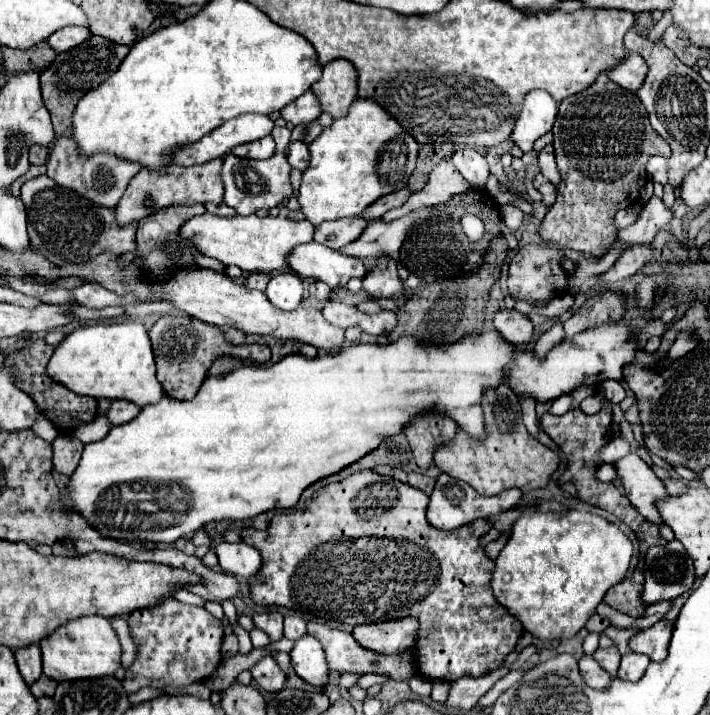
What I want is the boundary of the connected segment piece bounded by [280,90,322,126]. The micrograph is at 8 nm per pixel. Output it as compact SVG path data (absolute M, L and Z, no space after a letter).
M308 90L300 98L290 102L280 114L284 120L298 126L298 124L308 124L308 122L316 120L322 114L322 108L320 108L320 102L314 100L314 94Z

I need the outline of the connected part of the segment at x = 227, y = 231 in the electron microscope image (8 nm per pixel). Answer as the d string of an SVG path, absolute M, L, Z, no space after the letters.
M202 214L184 224L180 228L180 236L190 240L196 250L208 258L214 258L222 262L224 266L238 266L244 272L288 272L286 264L286 254L296 246L304 242L312 242L314 236L314 226L308 220L286 220L280 216L232 216L232 218L222 218L222 216L212 216L212 214Z

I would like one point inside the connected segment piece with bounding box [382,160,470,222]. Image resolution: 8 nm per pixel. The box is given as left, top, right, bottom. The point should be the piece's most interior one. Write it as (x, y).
(445, 180)

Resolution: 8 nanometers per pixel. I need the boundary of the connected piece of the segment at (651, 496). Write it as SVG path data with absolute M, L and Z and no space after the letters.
M634 452L616 462L616 472L624 484L624 492L630 498L632 506L652 524L660 526L662 516L656 508L656 502L668 496L662 480Z

